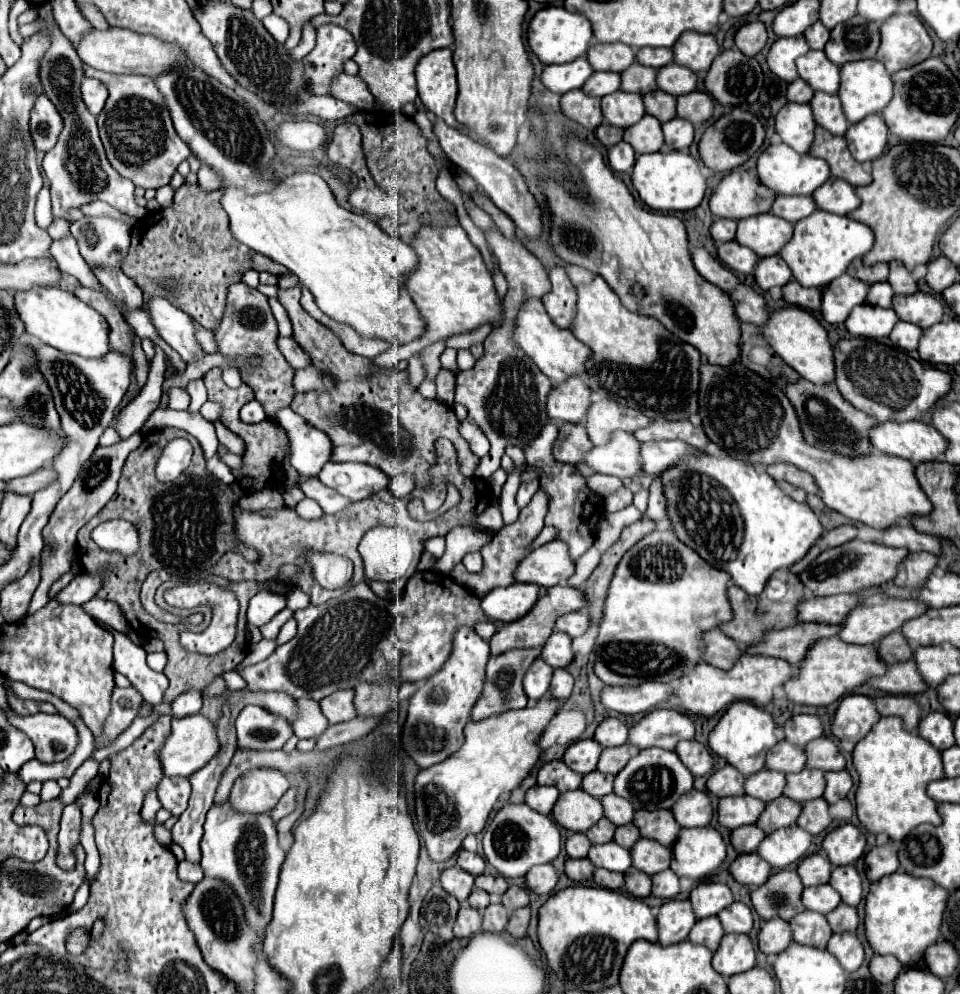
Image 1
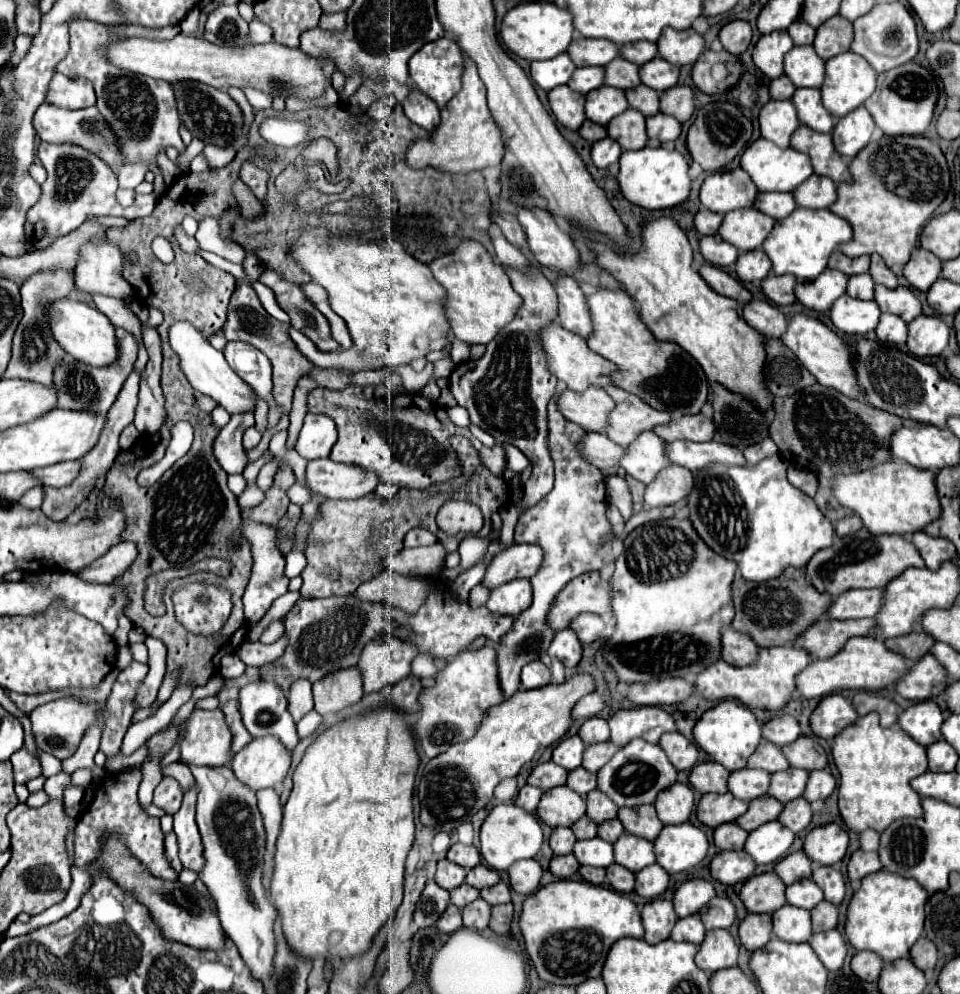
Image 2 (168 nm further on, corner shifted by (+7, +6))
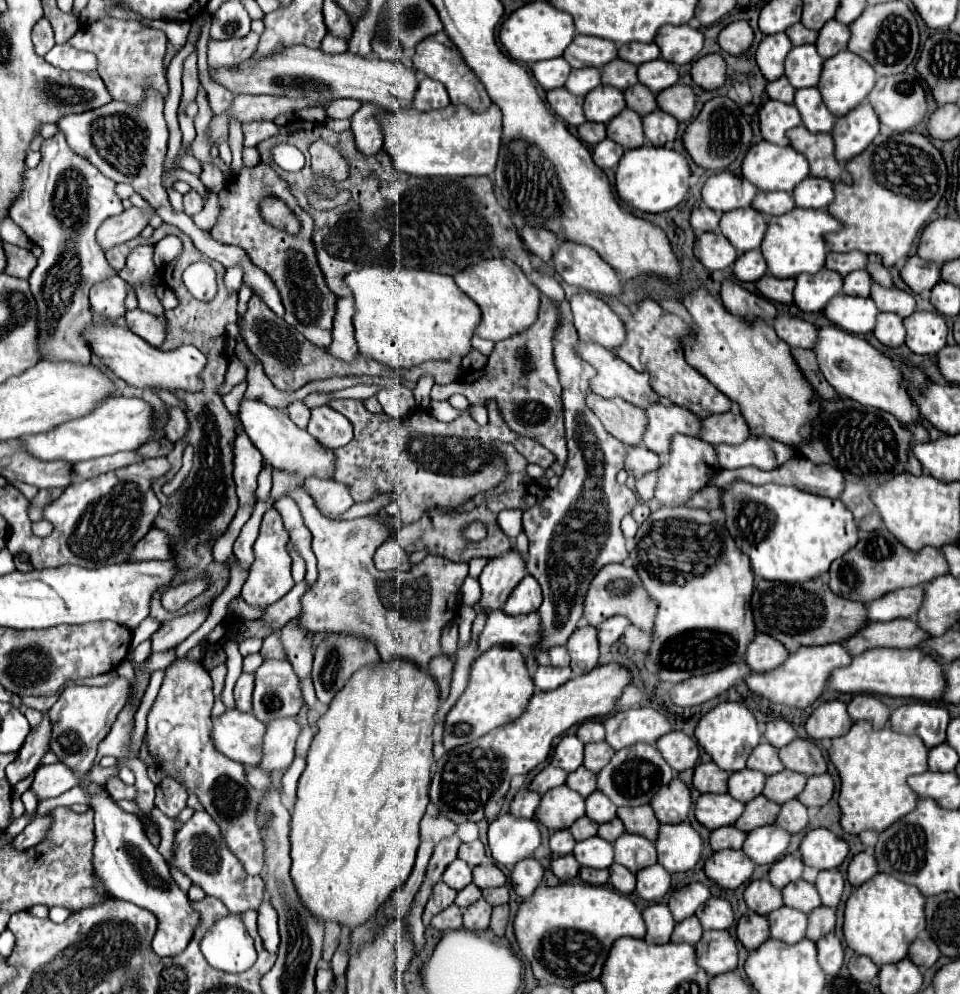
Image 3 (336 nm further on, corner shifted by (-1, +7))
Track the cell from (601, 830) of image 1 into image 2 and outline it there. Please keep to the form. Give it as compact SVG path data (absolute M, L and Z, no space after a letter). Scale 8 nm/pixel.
M589 816L579 818L579 820L571 826L571 830L573 830L575 836L577 836L577 840L585 840L585 838L597 836L597 828L599 828L599 824L593 822Z

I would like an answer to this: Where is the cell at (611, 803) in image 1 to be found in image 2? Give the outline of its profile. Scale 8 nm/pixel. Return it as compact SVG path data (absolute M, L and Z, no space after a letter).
M591 790L587 794L587 816L593 818L597 824L617 818L617 812L617 804L607 794L601 794L601 790Z

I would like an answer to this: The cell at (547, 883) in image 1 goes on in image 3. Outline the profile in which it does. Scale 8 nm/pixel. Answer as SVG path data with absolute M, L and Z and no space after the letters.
M535 859L519 861L511 871L511 885L513 885L515 893L523 899L533 895L533 891L539 887L541 879L543 879L543 867Z

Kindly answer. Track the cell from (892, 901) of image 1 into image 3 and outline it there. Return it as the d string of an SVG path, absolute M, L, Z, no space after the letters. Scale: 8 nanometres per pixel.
M877 873L867 883L857 887L845 903L843 937L847 947L857 955L871 957L877 967L905 959L909 945L925 929L923 905L925 897L917 887L905 885L885 873Z

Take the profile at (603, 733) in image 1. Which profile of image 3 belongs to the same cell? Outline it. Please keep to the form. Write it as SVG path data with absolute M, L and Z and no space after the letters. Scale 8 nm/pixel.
M585 721L583 725L579 725L577 733L581 743L595 743L595 741L603 741L605 739L605 727L601 721Z

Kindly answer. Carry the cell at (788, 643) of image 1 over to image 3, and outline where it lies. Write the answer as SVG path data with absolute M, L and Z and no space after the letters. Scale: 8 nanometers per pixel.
M893 619L887 623L869 623L865 629L843 641L843 645L851 655L861 655L875 647L911 649L925 639L929 639L929 633L921 633L921 629L913 625L913 619Z

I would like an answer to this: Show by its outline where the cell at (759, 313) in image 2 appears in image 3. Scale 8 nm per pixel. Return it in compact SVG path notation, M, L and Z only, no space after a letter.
M779 315L775 319L773 327L775 327L777 335L791 347L813 349L813 345L817 345L817 327L807 321Z

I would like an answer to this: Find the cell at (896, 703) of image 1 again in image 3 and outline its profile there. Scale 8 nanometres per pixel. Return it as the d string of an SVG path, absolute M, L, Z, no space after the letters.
M855 695L847 705L847 713L853 721L871 721L873 729L883 729L889 723L889 709L873 695Z

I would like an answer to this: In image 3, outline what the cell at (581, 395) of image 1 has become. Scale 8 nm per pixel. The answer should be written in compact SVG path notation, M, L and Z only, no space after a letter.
M595 393L587 395L589 409L601 419L605 429L623 445L641 445L647 417L645 411L623 399L603 399Z

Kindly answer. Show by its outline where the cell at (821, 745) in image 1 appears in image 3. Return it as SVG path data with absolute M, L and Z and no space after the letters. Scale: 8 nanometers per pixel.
M793 739L779 751L779 757L785 769L803 773L807 777L827 771L827 761L823 759L823 753L809 739Z

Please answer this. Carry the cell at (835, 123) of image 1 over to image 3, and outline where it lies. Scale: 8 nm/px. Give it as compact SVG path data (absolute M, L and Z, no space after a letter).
M817 87L797 89L795 107L801 113L803 125L813 133L829 133L835 125L835 117L821 101L821 93Z

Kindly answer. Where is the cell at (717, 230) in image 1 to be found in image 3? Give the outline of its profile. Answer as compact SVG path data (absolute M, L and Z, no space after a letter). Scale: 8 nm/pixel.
M701 205L697 209L693 209L691 219L689 219L691 227L695 233L703 233L703 231L715 231L719 227L719 215L715 211L711 211L709 207Z

